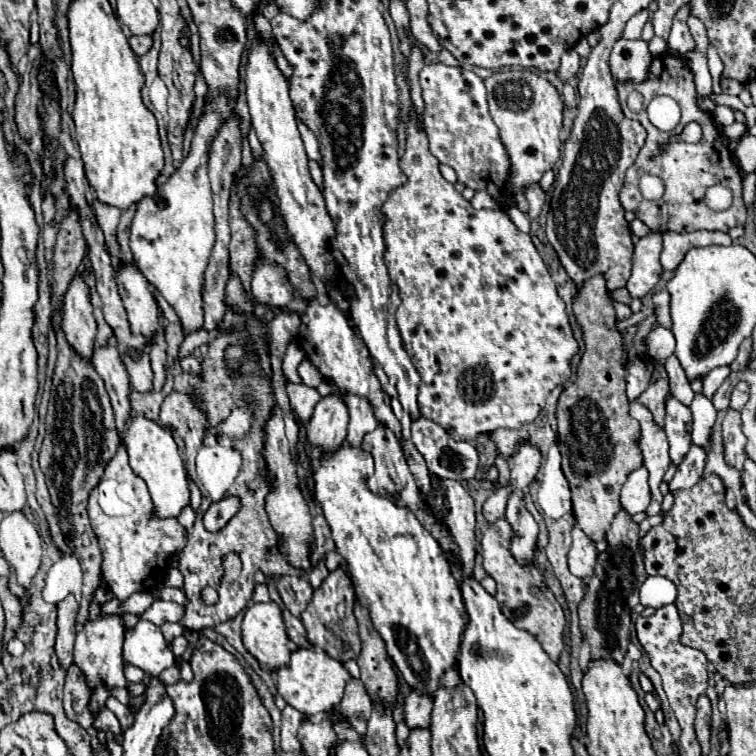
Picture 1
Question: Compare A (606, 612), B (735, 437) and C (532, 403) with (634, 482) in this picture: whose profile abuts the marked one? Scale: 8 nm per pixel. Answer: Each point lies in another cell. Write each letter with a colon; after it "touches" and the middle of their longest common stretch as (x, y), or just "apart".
A: touches (627, 511)
B: apart
C: apart

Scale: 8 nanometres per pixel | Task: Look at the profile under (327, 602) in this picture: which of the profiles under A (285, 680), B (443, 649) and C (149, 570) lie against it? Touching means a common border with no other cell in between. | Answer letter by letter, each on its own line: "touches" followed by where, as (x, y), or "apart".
A: touches (328, 654)
B: touches (351, 582)
C: apart

